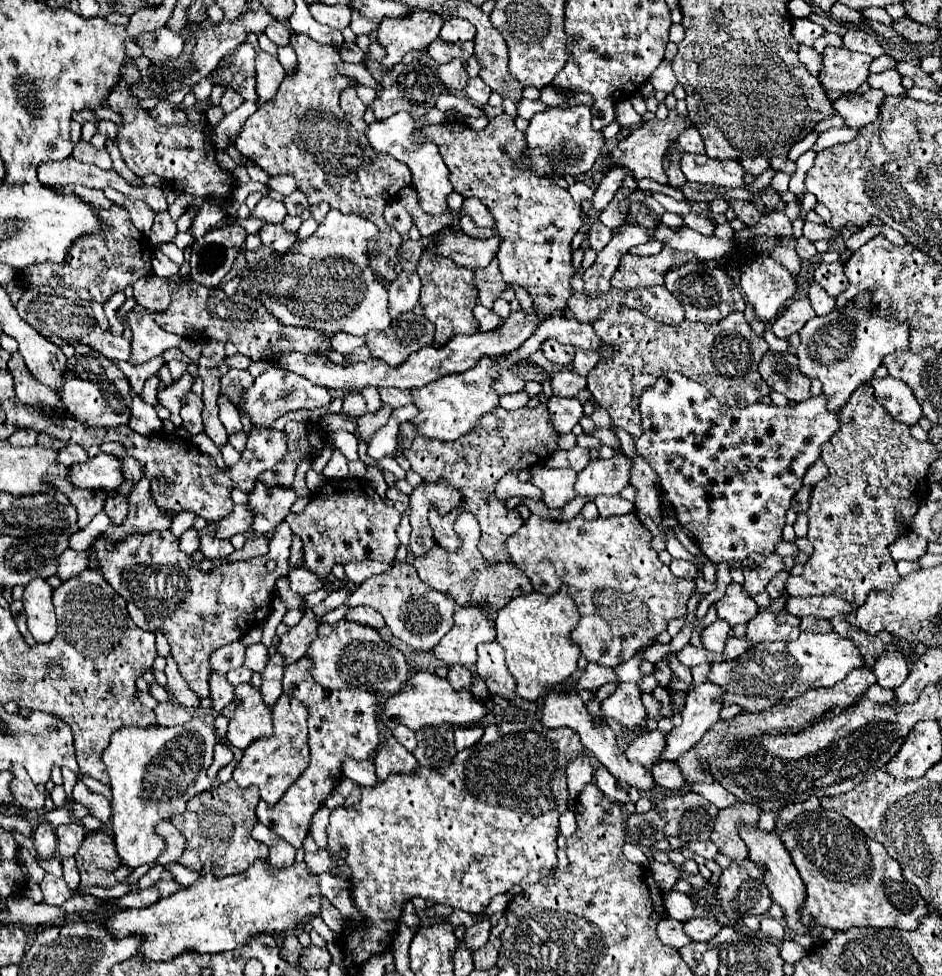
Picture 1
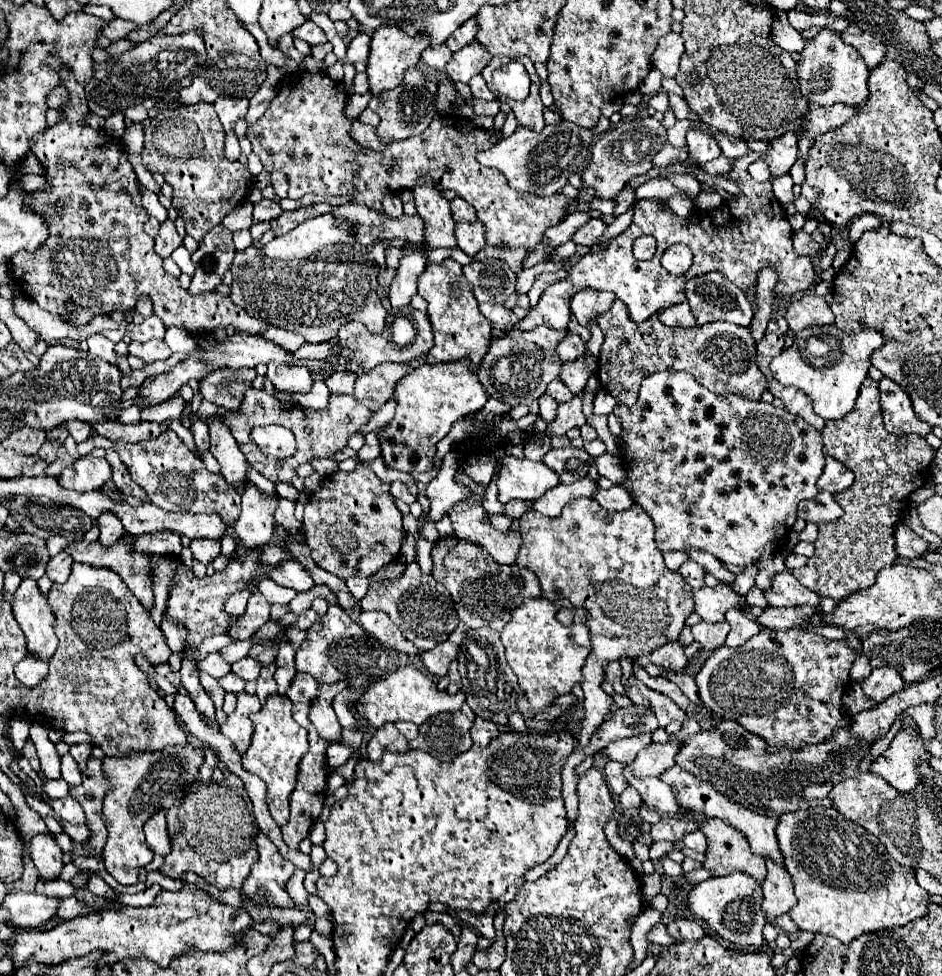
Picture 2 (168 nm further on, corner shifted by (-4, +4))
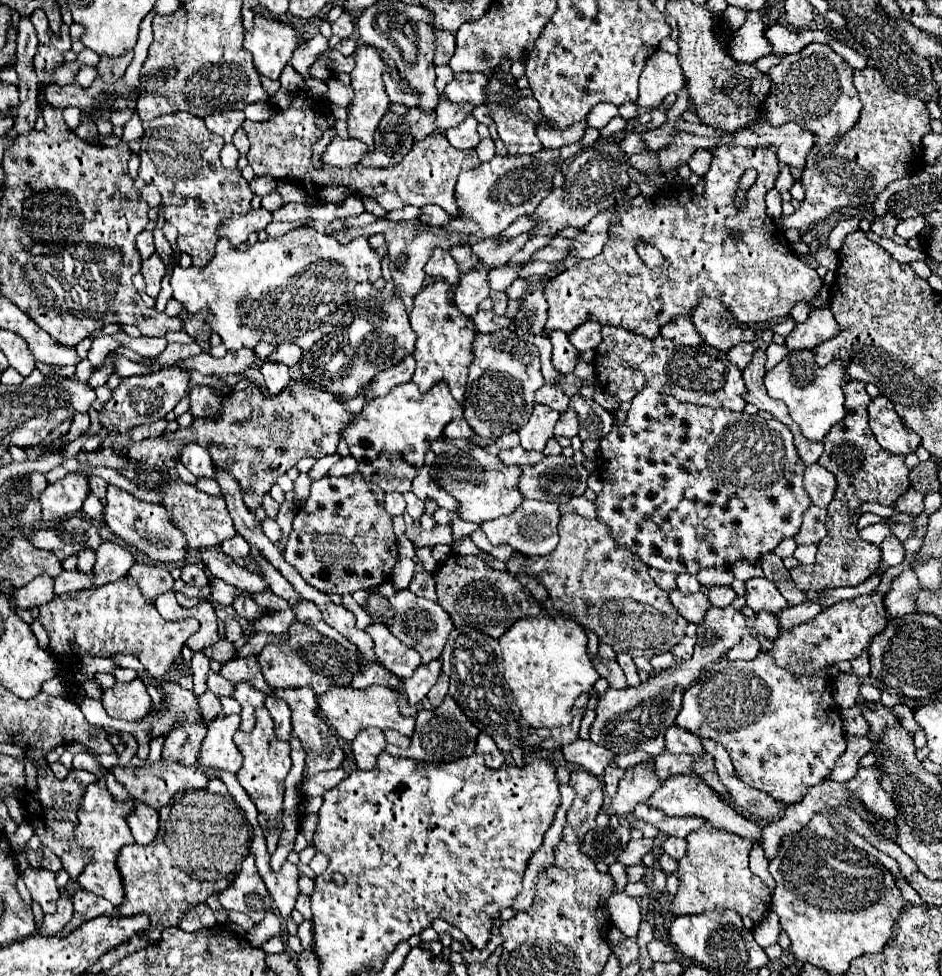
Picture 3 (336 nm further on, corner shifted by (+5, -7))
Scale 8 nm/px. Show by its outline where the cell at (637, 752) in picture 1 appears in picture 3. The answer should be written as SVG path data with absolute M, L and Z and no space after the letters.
M580 738L568 746L562 746L560 752L568 764L582 766L586 772L594 776L602 776L604 768L612 764L612 758L614 758L614 754L608 748L596 746L594 742L580 740Z

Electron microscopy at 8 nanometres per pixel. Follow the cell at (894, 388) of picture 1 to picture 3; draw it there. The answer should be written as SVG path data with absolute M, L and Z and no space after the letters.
M878 396L868 406L870 428L878 440L878 444L890 454L908 454L916 452L920 446L920 436L914 430L908 430L902 424L900 416L892 408L892 402L886 396Z

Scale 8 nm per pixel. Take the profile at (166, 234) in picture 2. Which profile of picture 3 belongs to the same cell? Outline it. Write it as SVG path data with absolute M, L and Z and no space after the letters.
M154 254L152 258L144 260L142 262L142 276L146 280L146 294L152 296L152 298L158 298L158 292L160 292L160 282L166 274L166 268L164 268L164 262L158 254Z

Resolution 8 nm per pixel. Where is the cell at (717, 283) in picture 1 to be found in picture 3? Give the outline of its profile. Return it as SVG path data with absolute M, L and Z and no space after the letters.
M704 298L692 314L692 322L706 344L720 348L722 352L728 352L740 342L756 342L756 332L752 328L740 328L740 324L732 324L732 314L718 300Z

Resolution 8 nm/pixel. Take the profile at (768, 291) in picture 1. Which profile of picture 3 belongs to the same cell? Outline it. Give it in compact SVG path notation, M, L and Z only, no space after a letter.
M738 344L736 348L730 348L730 350L728 350L728 360L730 360L736 368L744 370L744 368L748 366L748 362L752 360L754 350L756 350L754 344Z

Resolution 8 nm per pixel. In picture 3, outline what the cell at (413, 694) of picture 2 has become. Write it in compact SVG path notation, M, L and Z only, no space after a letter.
M334 686L330 688L326 694L318 696L318 710L326 716L328 724L338 732L340 738L352 742L356 732L364 730L364 728L392 728L404 736L412 736L412 728L414 728L414 718L404 718L398 710L398 694L390 688L384 686L368 686L364 690L354 690L352 686Z

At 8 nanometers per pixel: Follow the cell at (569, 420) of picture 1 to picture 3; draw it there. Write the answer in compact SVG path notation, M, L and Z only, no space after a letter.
M568 408L564 414L560 414L554 436L566 436L566 438L578 436L578 420L576 420L576 412L572 412L572 408Z

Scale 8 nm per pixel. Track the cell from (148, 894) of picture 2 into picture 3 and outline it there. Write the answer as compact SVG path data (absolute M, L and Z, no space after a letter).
M76 892L74 894L74 918L70 920L70 924L64 926L64 930L58 936L68 936L72 934L80 924L84 924L86 920L92 920L96 916L114 916L116 914L116 906L108 904L108 900L100 898L100 896L92 896L92 892Z

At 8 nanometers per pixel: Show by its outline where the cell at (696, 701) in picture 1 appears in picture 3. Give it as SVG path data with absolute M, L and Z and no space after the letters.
M638 764L626 770L626 776L618 784L616 798L612 800L610 808L596 816L598 826L608 826L610 816L614 814L630 814L636 804L648 800L656 788L660 788L660 780L656 780L648 772L648 764Z

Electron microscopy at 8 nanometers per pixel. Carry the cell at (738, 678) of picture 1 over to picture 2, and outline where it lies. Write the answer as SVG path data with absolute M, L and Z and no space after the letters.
M803 627L791 631L771 631L761 629L745 645L737 649L719 647L705 661L695 677L699 687L699 697L707 709L723 719L733 719L747 731L763 737L771 745L803 747L809 743L821 743L831 737L835 727L851 723L851 719L841 709L841 695L849 685L849 669L861 653L849 647L847 639L827 639Z

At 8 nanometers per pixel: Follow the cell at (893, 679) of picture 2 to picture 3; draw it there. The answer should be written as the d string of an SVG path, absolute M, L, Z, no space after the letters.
M860 702L854 704L852 708L840 710L840 716L842 716L842 730L846 736L864 736L868 732L868 722L860 712Z

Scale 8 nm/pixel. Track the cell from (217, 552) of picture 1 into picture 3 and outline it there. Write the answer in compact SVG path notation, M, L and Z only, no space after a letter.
M186 564L184 568L182 568L182 576L180 576L186 584L190 584L190 586L196 586L196 588L204 588L206 584L208 584L208 578L206 578L206 574L204 574L204 570L200 568L200 566L196 566L196 564Z

